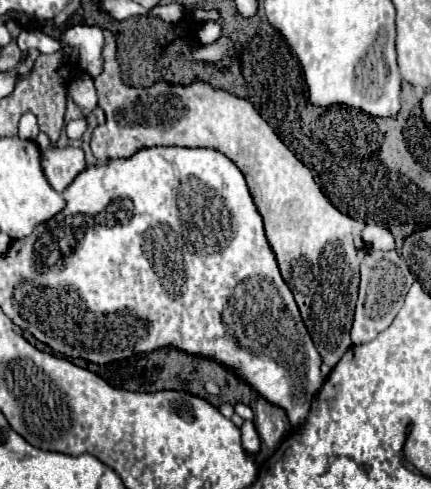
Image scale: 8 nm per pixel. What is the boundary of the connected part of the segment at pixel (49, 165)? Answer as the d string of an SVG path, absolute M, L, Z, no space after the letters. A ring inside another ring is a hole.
M54 145L52 149L40 149L40 153L44 177L58 193L62 193L72 183L72 179L86 167L84 151L76 147Z

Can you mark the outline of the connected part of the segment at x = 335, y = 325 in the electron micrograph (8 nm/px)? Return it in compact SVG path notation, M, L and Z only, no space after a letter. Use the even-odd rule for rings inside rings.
M104 29L104 49L102 49L102 73L94 79L94 87L96 87L96 93L98 93L98 107L104 111L106 115L106 123L98 125L94 131L92 131L92 139L90 139L90 147L92 147L92 153L98 161L108 161L108 159L116 159L116 157L130 157L132 153L136 153L140 147L152 147L152 145L180 145L180 147L212 147L212 149L218 149L222 151L224 155L228 155L232 161L236 161L238 169L244 173L246 181L248 181L248 189L254 197L254 203L260 211L260 215L264 217L264 229L266 229L266 239L272 247L272 251L276 253L276 259L278 259L278 265L280 265L280 273L284 277L284 281L288 283L288 287L292 289L294 297L296 297L296 303L300 307L300 313L302 313L302 319L306 323L306 329L316 345L316 349L320 351L322 355L322 361L330 367L334 367L340 357L346 353L346 349L352 345L350 341L350 327L352 327L352 317L354 317L354 305L356 305L356 295L358 295L358 283L360 283L360 263L364 259L364 253L366 253L366 243L362 239L362 231L364 231L364 223L340 213L320 191L320 187L316 185L310 169L296 159L296 155L278 139L278 135L274 133L274 129L262 119L262 115L256 111L256 107L252 107L252 103L246 103L244 99L236 97L236 95L228 95L228 91L216 91L212 89L212 85L204 83L204 81L192 81L188 87L180 87L180 83L164 83L164 81L156 81L152 87L132 87L132 85L126 85L120 77L120 65L116 61L116 39L112 35L110 29Z

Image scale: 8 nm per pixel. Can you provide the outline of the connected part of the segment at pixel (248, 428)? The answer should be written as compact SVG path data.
M244 421L244 425L242 425L242 445L250 455L254 455L260 449L260 437L258 437L252 421Z

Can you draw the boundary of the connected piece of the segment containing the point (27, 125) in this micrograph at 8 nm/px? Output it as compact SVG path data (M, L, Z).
M30 111L20 117L18 137L28 139L28 141L36 141L36 137L38 137L38 123L36 123L36 117Z

